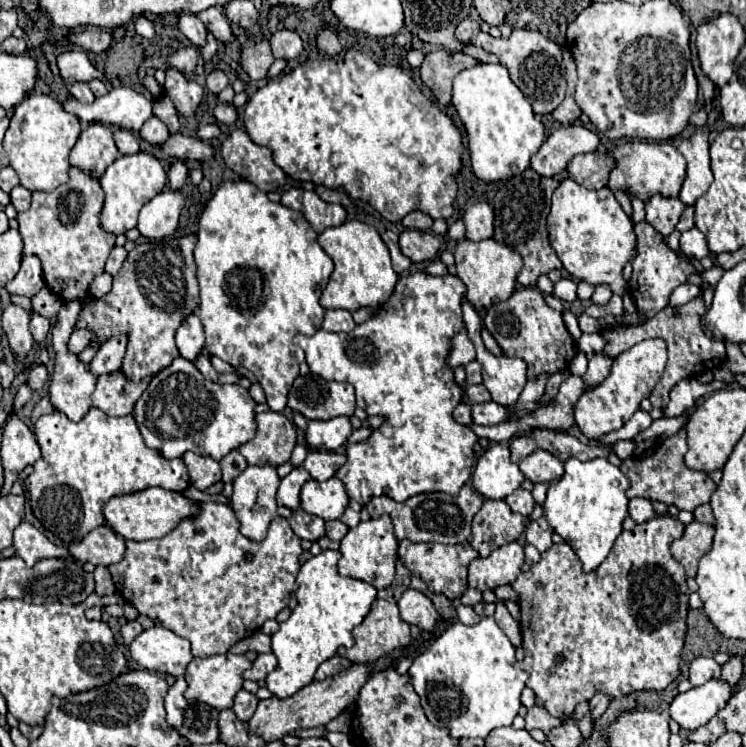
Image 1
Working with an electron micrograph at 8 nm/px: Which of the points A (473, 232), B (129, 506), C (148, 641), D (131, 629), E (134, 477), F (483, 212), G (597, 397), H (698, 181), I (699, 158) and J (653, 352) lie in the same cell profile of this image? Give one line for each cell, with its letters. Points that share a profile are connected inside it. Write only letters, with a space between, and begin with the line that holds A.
A F
B
C
D
E
G J
H I

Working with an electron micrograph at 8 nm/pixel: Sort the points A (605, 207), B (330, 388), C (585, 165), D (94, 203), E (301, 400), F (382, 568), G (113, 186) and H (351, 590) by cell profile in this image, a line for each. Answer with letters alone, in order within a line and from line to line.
A
B E
C
D
F
G
H

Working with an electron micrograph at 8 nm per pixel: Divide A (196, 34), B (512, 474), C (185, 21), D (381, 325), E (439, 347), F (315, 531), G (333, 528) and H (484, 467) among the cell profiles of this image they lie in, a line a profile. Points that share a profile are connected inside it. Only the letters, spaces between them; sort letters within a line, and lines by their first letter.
A C
B H
D E
F
G

